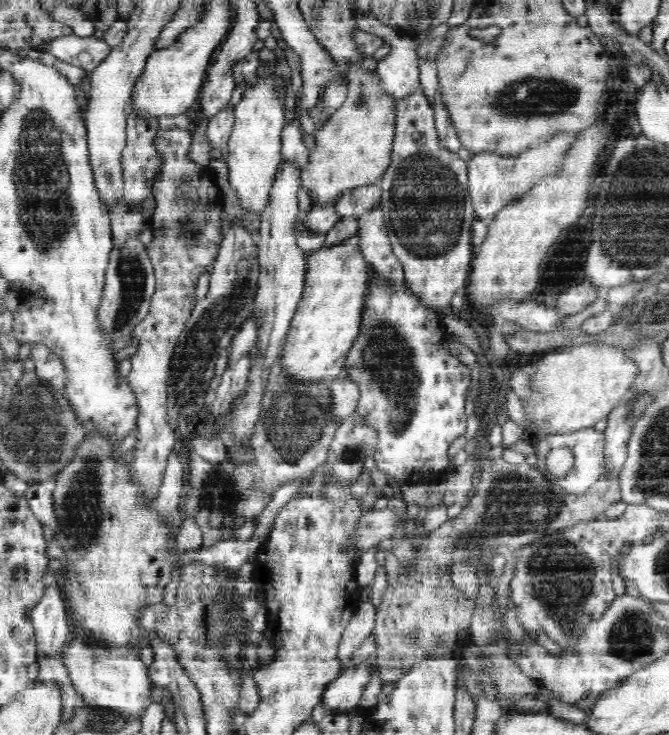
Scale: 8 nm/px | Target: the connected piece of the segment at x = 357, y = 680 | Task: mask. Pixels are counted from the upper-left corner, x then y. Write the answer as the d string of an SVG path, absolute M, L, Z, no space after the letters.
M370 662L343 669L320 696L328 712L349 712L359 707L366 684L372 680Z

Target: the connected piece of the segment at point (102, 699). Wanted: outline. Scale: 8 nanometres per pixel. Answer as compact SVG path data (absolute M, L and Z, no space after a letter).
M76 630L76 638L70 646L61 648L60 659L68 669L68 674L74 689L78 690L86 704L96 704L96 707L114 708L126 718L140 719L146 708L153 706L152 689L154 684L148 676L148 667L140 659L138 652L130 647L90 646L84 642L82 632Z

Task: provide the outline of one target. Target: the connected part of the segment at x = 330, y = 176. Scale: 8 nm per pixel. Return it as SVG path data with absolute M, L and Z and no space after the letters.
M352 65L348 68L347 77L349 78L348 82L348 96L344 101L344 104L338 108L328 120L326 120L326 124L318 130L318 134L316 134L315 147L309 152L307 163L305 166L301 167L299 171L299 180L300 186L303 190L303 195L305 197L306 205L310 205L312 207L323 207L326 205L334 205L334 202L344 194L344 192L348 192L352 189L358 189L359 186L368 186L373 183L378 184L379 180L382 178L382 175L386 172L388 165L391 163L391 154L393 148L393 140L395 138L395 122L396 122L396 109L394 108L394 104L397 102L394 97L390 97L390 95L386 94L386 89L382 87L380 84L380 77L376 74L376 72L368 72L366 69L362 69L360 66Z

